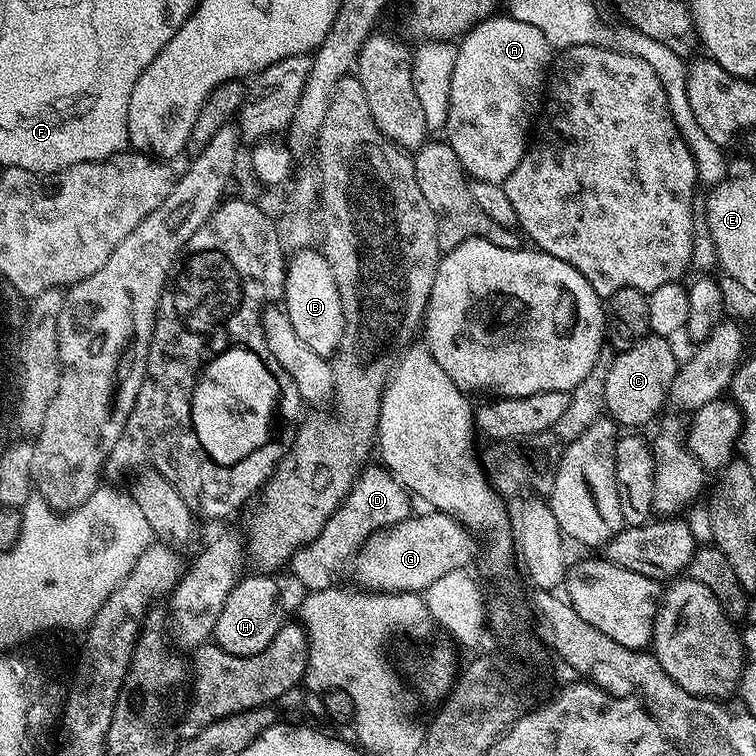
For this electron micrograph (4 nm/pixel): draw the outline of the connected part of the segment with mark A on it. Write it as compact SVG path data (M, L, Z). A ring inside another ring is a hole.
M493 14L487 20L480 21L473 28L469 28L459 41L456 49L456 57L454 58L454 74L450 78L450 110L448 111L448 122L446 125L446 143L452 147L454 154L458 154L460 164L464 167L465 173L473 181L481 180L482 182L490 182L503 185L506 178L510 178L510 174L514 170L514 166L518 166L518 162L524 156L524 150L530 143L530 135L528 136L528 127L532 124L532 115L537 115L538 109L542 104L542 97L546 92L546 81L550 71L550 65L554 59L554 49L546 42L546 34L542 34L542 30L538 30L538 26L530 26L530 22L518 22L514 17L507 14Z

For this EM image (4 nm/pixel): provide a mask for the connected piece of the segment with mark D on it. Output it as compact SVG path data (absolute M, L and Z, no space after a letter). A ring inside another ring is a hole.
M383 466L365 467L348 496L334 510L334 514L322 526L318 538L314 538L307 546L300 548L290 561L290 569L296 575L298 583L308 592L317 592L323 588L333 587L340 576L340 571L347 569L355 560L357 552L368 541L368 537L381 528L389 528L413 515L413 497L393 473Z

